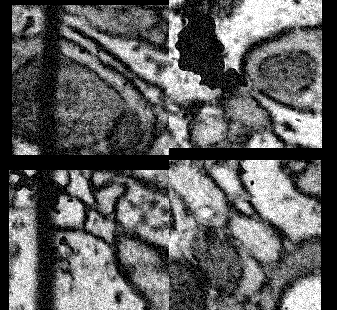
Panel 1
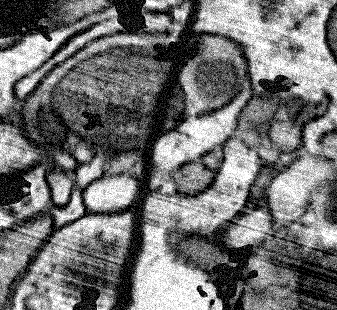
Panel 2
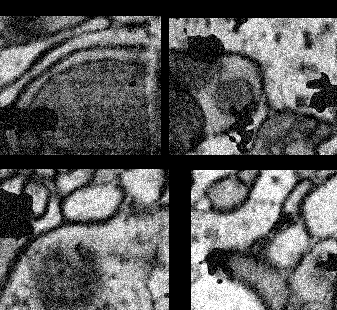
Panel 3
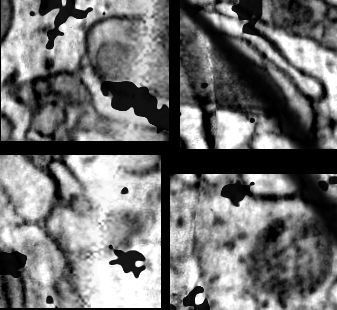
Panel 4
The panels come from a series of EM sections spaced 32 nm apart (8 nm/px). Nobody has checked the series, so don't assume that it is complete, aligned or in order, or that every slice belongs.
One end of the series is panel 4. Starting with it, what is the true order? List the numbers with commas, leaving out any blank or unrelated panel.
4, 3, 2, 1

